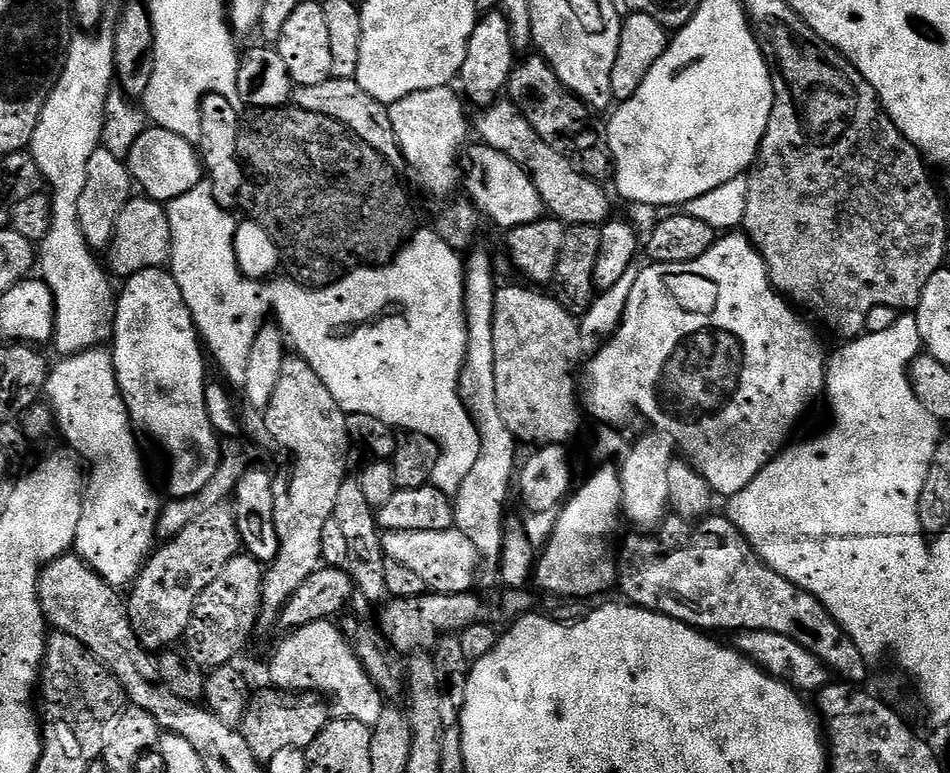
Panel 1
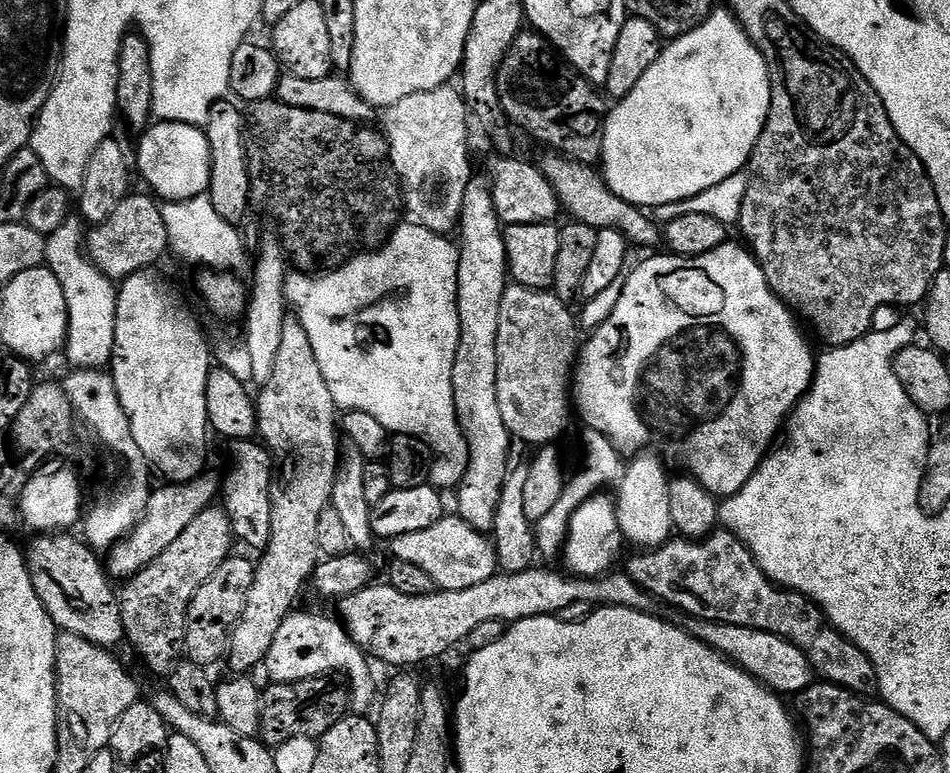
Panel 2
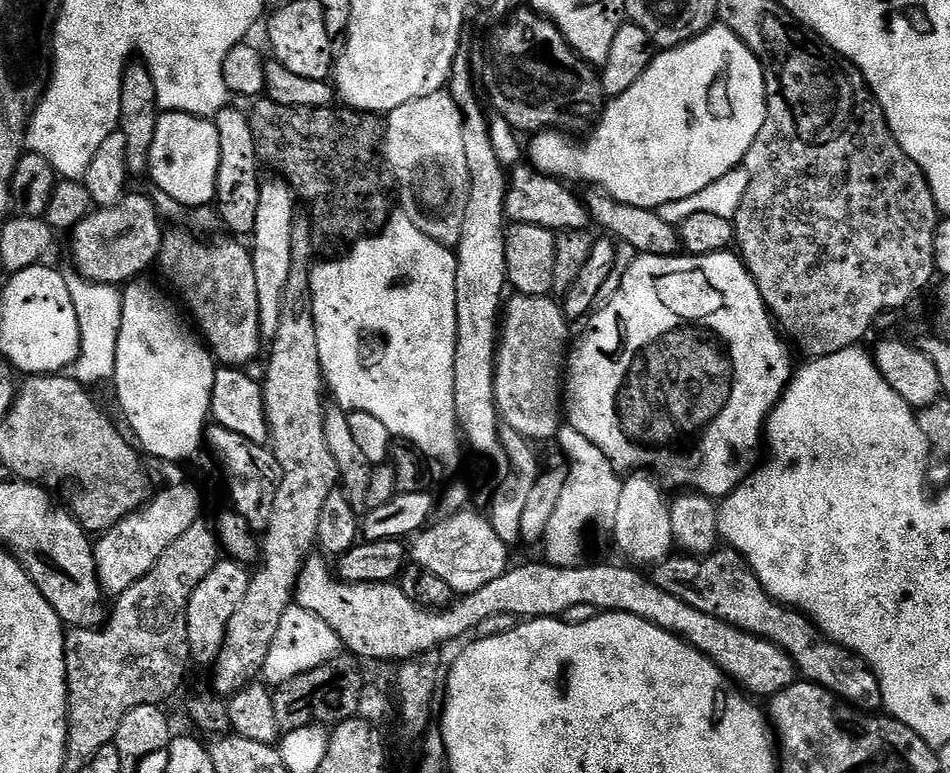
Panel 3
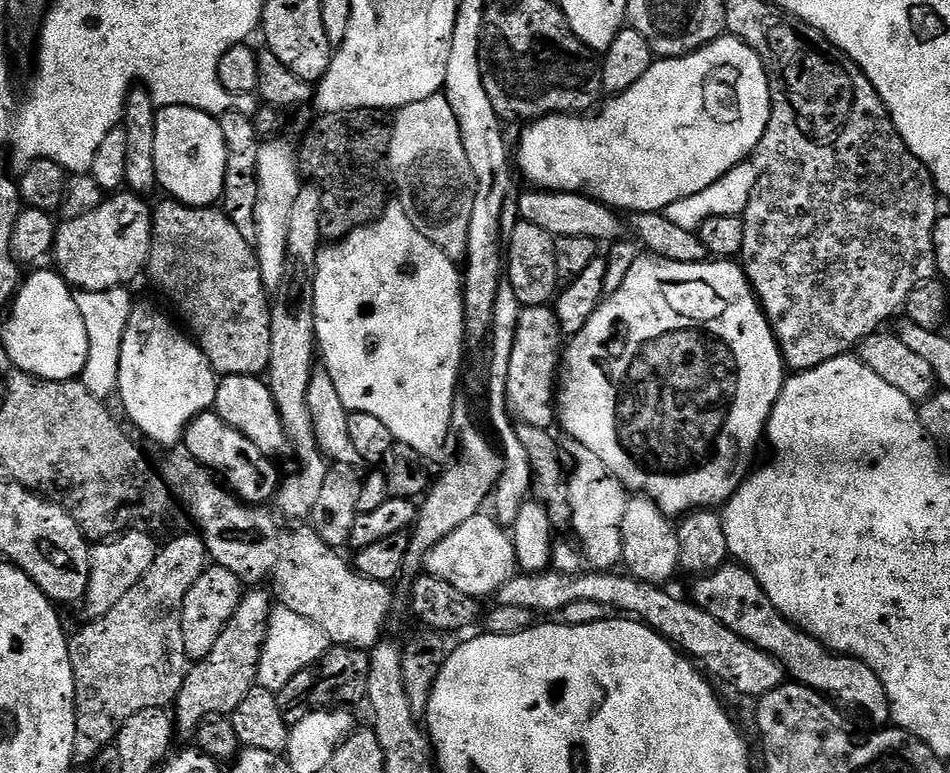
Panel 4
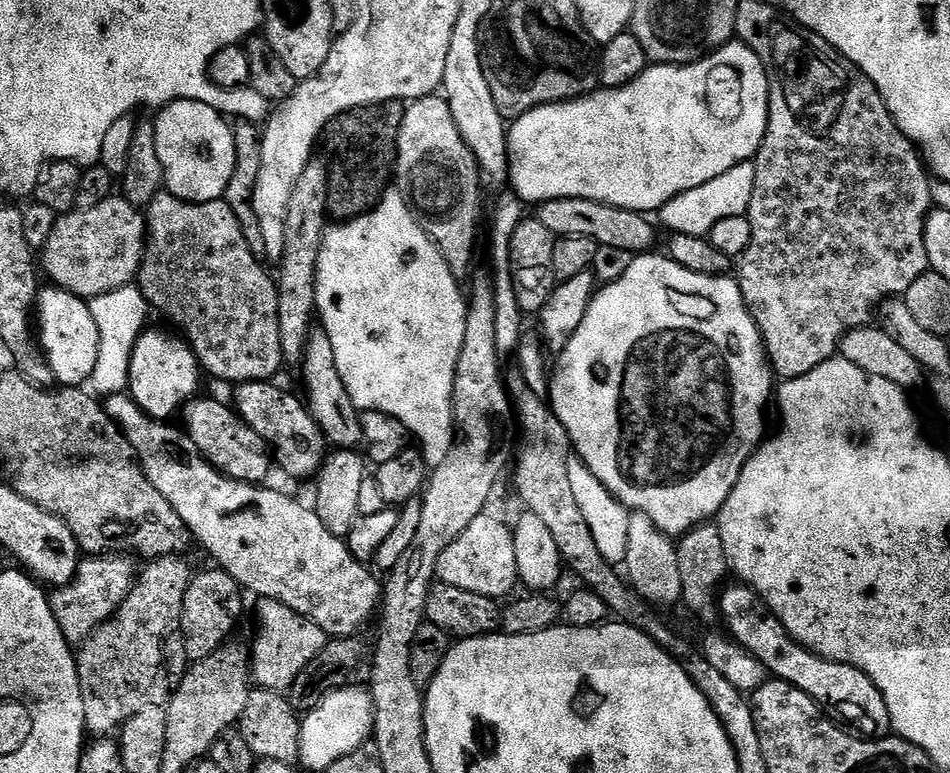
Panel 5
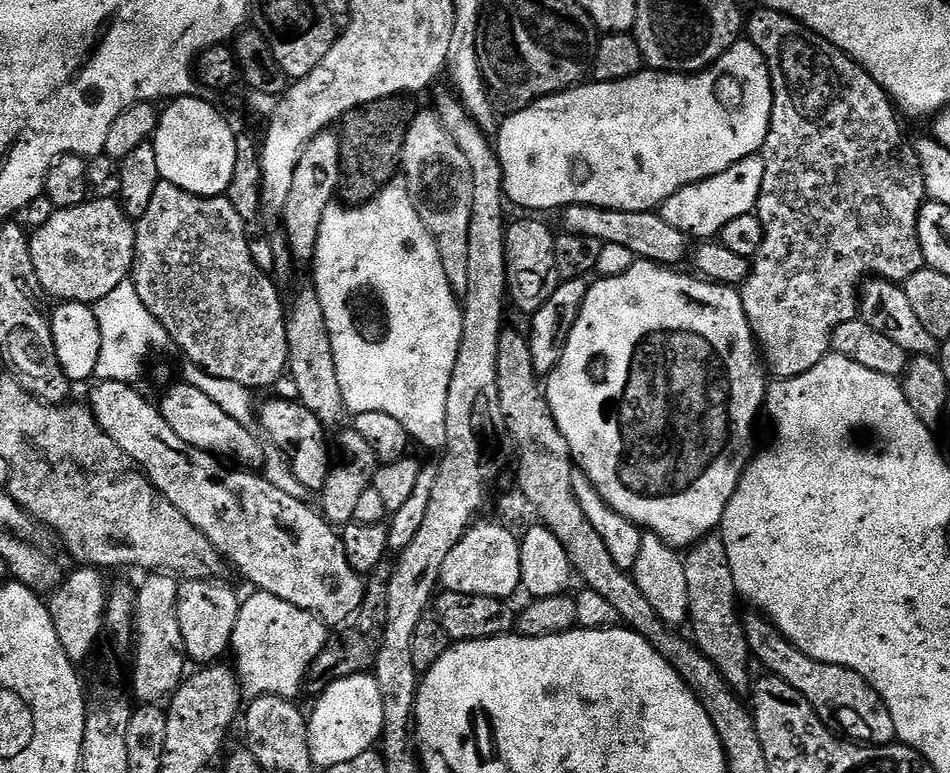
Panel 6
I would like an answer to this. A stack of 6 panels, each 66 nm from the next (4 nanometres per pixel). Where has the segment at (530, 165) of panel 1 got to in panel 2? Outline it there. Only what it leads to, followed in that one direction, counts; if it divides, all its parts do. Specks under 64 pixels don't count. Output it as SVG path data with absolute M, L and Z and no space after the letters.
M544 154L538 160L540 173L548 180L554 190L559 207L569 212L571 219L578 224L585 224L596 229L618 230L628 239L629 245L633 248L656 250L662 244L662 228L655 219L651 220L645 209L636 207L635 204L626 202L614 194L604 182L604 177L595 167L587 164L577 164L559 154Z

